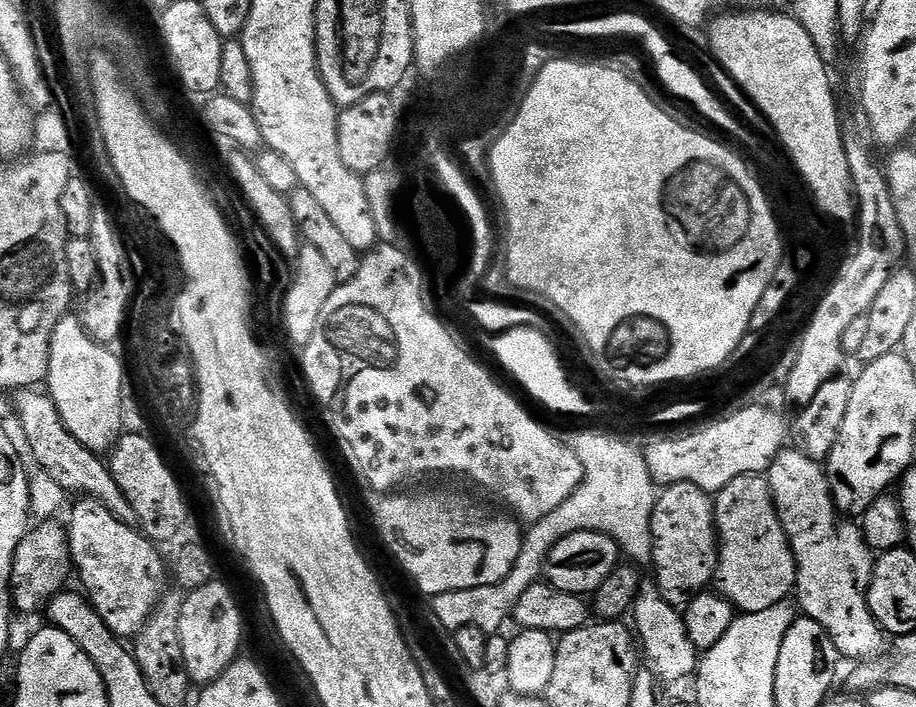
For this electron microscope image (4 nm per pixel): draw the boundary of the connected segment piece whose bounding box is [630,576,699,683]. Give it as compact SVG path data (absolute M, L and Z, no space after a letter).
M653 577L640 581L637 598L630 609L632 621L639 645L647 658L652 662L651 669L661 681L676 682L695 673L699 665L699 655L691 642L684 622L683 613L673 604L665 602L660 596Z

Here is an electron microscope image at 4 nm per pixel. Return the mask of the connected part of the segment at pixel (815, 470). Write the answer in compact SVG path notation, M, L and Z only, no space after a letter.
M785 450L779 452L774 458L772 465L768 467L766 479L768 482L768 488L772 491L772 501L776 507L776 513L780 519L780 525L786 534L788 545L792 547L792 553L796 559L796 586L794 589L794 600L798 605L799 611L803 613L803 615L809 616L814 622L818 622L818 626L822 626L822 630L826 630L826 634L830 634L830 638L834 642L836 651L841 657L849 656L849 661L852 662L871 660L879 657L881 653L885 651L884 640L886 641L886 633L884 629L880 627L880 623L874 618L874 614L870 614L870 606L868 605L868 587L870 586L870 578L872 577L874 553L872 549L868 547L868 543L864 540L864 533L859 523L844 522L848 524L839 524L839 522L836 521L836 519L838 519L838 513L834 506L834 502L832 501L832 495L830 494L827 471L825 471L817 461L812 460L805 451L797 450L797 452L791 452L791 450Z

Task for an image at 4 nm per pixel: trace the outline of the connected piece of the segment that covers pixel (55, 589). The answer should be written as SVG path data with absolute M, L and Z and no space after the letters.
M55 519L37 523L24 535L18 550L14 554L14 562L12 563L12 603L17 613L36 612L39 608L41 611L46 602L65 587L64 579L67 578L68 571L70 573L73 571L72 551L68 548L68 534L65 525L56 523Z

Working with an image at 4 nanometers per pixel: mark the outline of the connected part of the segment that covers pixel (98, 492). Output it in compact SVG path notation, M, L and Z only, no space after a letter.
M22 388L15 393L15 419L20 419L20 428L24 431L24 440L28 443L28 448L32 451L32 456L36 459L36 468L41 472L50 474L54 482L61 484L65 493L80 492L87 499L102 502L110 514L114 514L124 524L136 524L136 515L126 502L126 494L118 490L118 482L114 482L114 474L107 463L104 464L97 453L90 451L62 422L58 414L58 406L52 401L47 391L36 388Z

